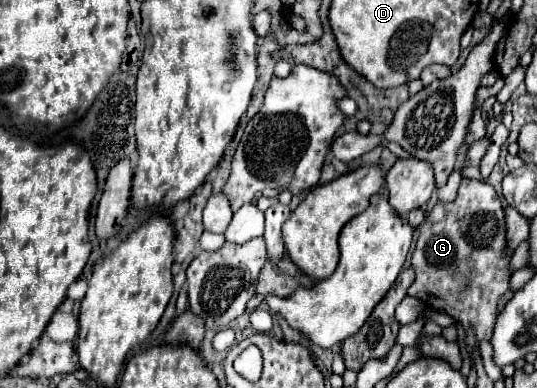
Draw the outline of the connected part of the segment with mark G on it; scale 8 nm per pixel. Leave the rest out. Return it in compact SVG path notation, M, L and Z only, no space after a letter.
M463 177L457 191L457 199L451 203L439 201L425 217L425 221L419 225L419 239L417 239L411 263L413 263L411 267L415 269L415 281L407 289L407 295L459 319L465 329L473 325L475 339L489 341L497 319L497 301L507 293L509 277L511 277L507 271L509 255L507 255L507 243L505 243L505 213L495 189L485 181Z

